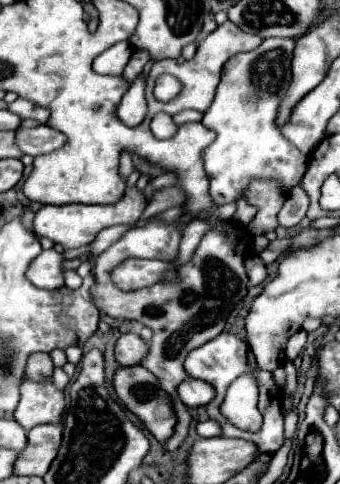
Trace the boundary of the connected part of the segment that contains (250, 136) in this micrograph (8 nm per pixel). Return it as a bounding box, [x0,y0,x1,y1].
[203,37,307,205]

